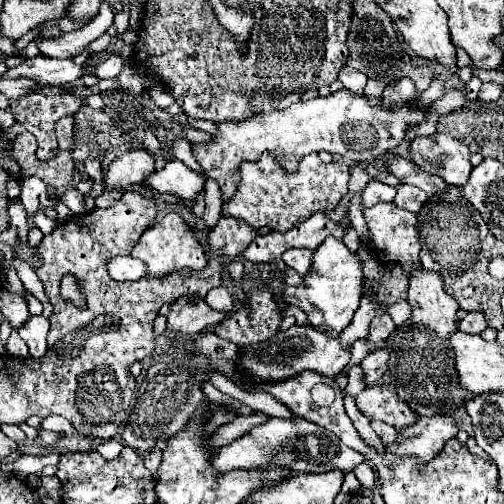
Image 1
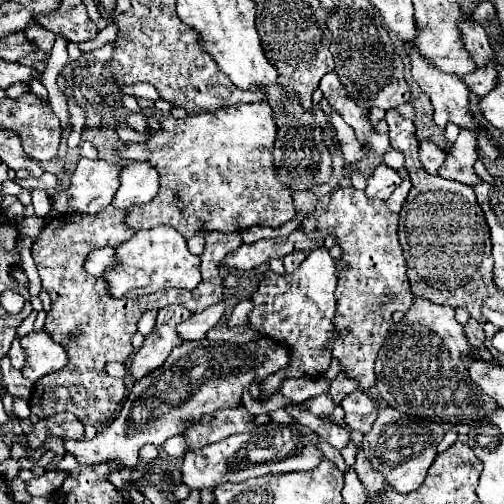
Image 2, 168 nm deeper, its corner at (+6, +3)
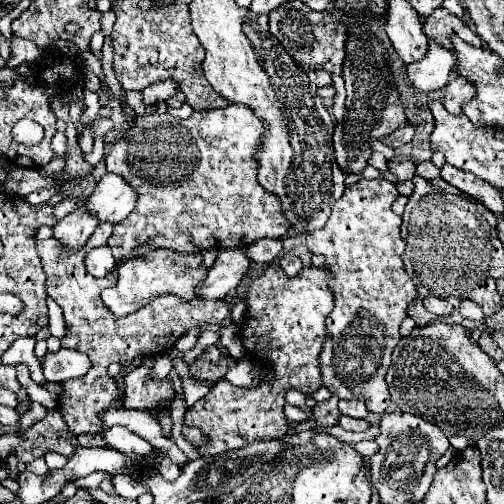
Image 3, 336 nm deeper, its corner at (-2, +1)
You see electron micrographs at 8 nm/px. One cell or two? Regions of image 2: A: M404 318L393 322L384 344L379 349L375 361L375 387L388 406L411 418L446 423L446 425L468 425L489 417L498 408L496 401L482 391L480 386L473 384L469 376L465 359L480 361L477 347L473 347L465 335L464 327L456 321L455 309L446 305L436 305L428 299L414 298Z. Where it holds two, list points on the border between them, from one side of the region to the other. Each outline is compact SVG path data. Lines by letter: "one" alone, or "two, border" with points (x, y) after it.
A: one

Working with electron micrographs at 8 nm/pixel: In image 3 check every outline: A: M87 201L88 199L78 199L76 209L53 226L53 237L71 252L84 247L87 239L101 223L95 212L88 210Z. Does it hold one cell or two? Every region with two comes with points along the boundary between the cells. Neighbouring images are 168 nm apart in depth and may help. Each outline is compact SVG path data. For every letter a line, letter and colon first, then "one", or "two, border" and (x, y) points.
A: one

